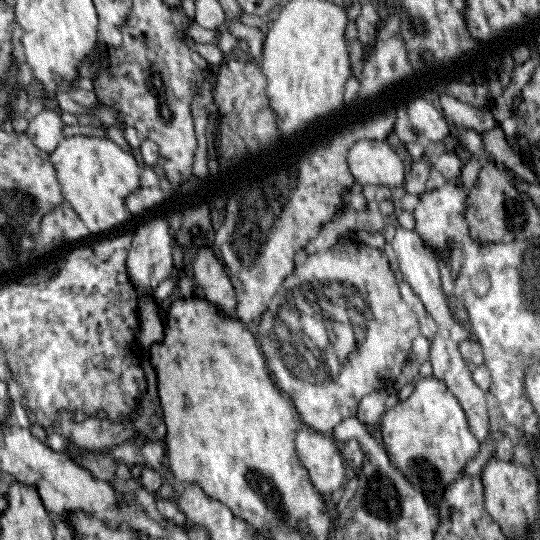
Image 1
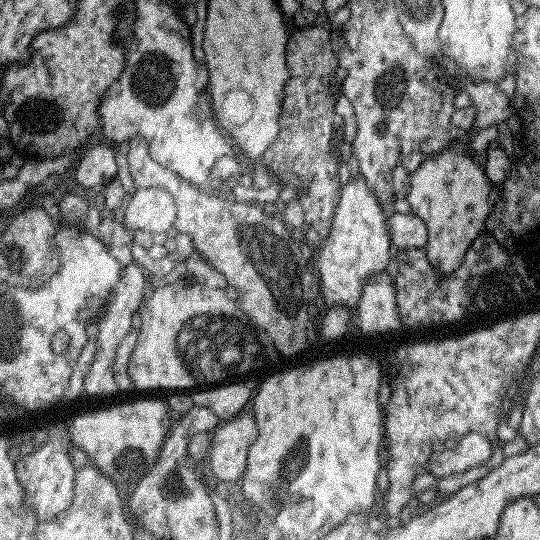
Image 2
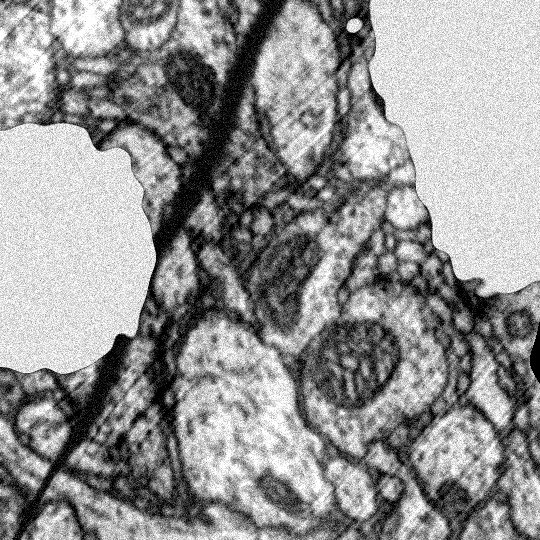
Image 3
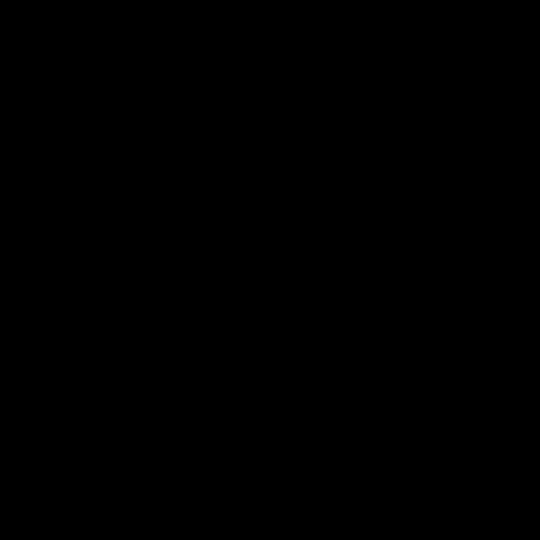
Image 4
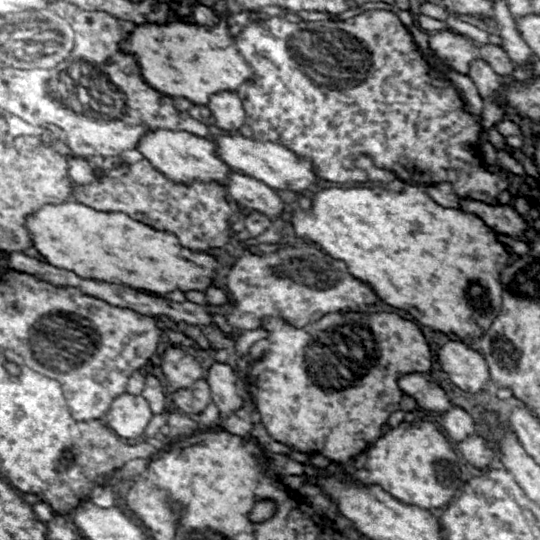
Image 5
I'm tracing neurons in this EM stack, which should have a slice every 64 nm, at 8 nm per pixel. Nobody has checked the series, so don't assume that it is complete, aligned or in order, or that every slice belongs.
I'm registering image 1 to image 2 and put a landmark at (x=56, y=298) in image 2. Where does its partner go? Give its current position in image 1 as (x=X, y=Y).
(x=479, y=244)

